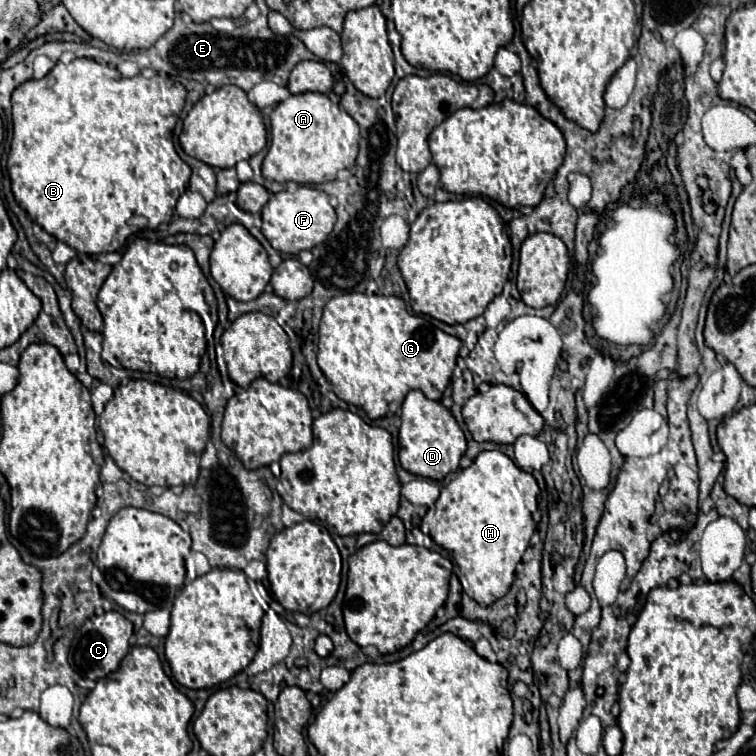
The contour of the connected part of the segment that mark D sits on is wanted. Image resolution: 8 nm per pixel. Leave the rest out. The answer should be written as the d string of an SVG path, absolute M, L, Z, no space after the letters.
M410 391L404 399L400 419L398 459L408 473L442 481L446 475L458 471L460 457L466 451L466 439L452 413L440 401L428 399L422 391Z

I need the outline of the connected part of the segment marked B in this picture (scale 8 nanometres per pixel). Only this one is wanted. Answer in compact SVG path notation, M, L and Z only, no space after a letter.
M74 59L72 63L56 63L54 69L42 77L42 79L30 79L28 83L22 83L14 93L12 93L12 121L14 121L14 139L8 155L8 173L12 181L12 193L18 201L18 205L32 217L32 221L40 223L50 235L54 235L58 241L66 243L68 247L88 253L88 255L100 255L100 253L112 253L120 251L124 247L124 241L134 233L134 227L128 225L132 215L142 215L148 219L148 229L158 229L164 223L170 223L174 215L174 207L178 197L188 189L188 179L190 179L190 167L178 157L174 143L172 143L172 129L182 113L186 99L186 89L184 85L172 81L170 77L164 75L154 75L154 77L122 77L116 67L96 63L92 59Z

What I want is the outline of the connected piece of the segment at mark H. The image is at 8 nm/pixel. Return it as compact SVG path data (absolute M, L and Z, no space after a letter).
M482 451L468 469L460 469L450 477L450 481L444 483L434 507L422 518L420 530L432 537L440 547L450 551L450 555L458 563L458 578L463 591L480 605L492 605L508 593L516 565L520 563L522 553L530 545L530 537L540 523L536 501L538 493L540 489L536 479L530 473L522 471L510 457L506 457L502 451Z

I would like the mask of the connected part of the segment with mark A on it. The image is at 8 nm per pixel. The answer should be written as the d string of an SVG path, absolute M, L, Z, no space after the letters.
M300 93L276 105L270 115L270 149L262 163L268 181L320 185L334 181L340 169L352 169L358 155L358 123L324 93Z

